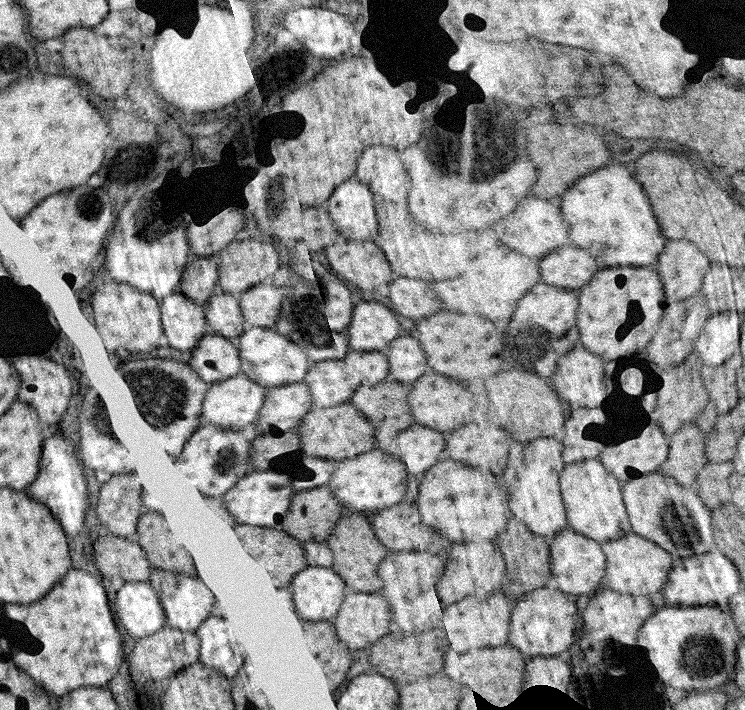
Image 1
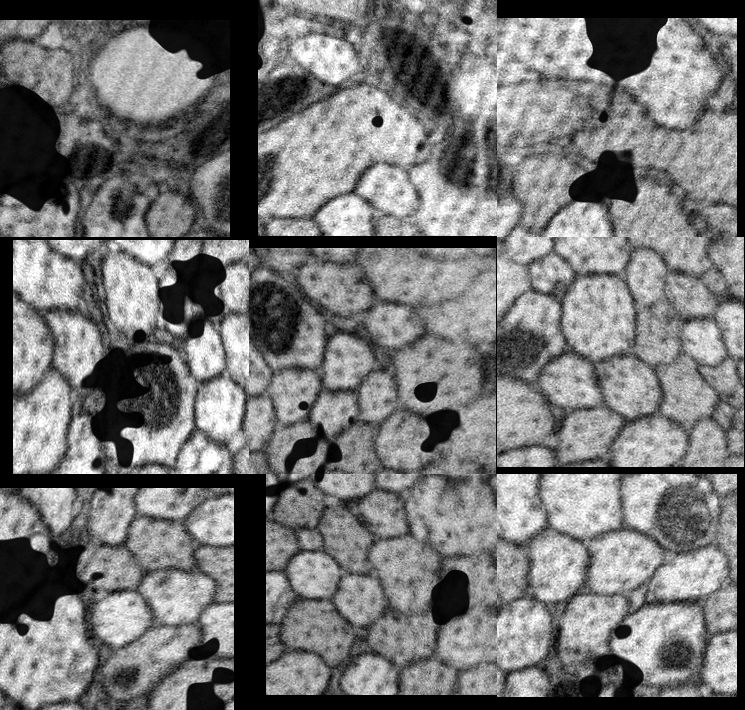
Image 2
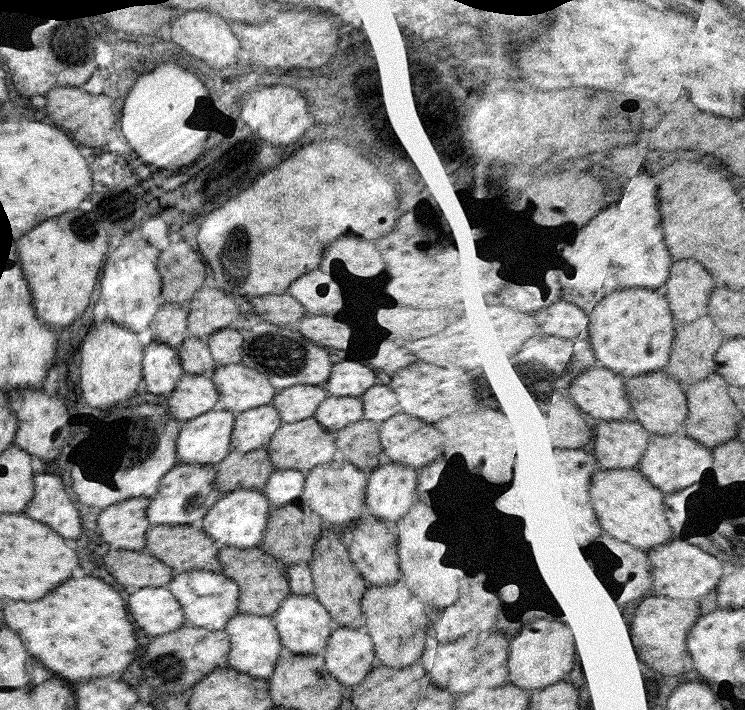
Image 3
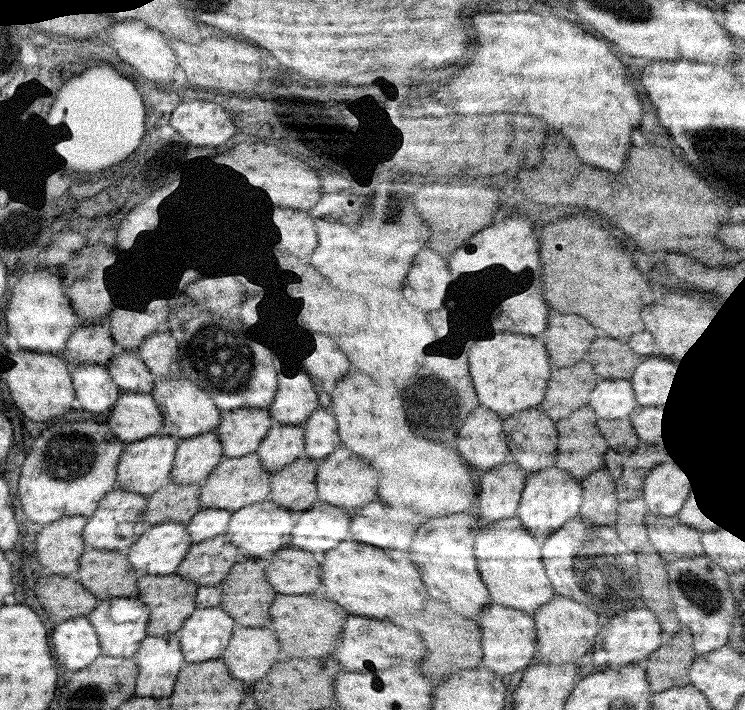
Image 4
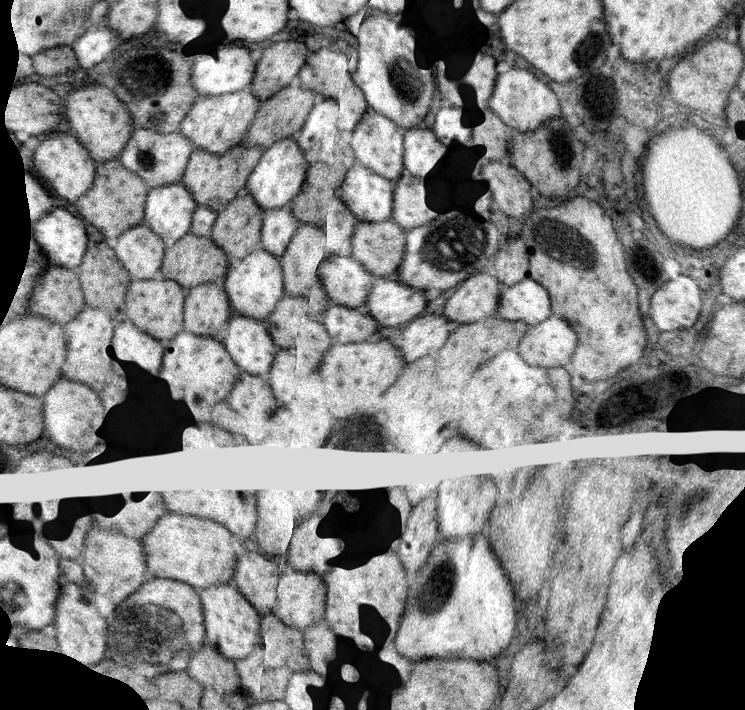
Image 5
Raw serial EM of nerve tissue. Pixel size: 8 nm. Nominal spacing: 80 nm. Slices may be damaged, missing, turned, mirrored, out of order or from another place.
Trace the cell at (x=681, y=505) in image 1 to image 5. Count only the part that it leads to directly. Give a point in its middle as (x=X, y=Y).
(x=156, y=633)

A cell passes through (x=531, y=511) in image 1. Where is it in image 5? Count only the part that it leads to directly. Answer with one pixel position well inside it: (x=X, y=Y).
(x=219, y=495)

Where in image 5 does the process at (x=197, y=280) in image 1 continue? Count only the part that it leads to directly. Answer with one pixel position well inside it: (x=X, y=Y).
(x=487, y=132)

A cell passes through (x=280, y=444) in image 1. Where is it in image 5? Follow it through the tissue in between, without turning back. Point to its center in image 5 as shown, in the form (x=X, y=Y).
(x=320, y=192)

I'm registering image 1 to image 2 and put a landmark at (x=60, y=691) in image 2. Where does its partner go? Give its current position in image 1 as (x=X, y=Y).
(x=86, y=674)

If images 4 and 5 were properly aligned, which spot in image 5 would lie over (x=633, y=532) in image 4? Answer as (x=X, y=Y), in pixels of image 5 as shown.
(x=170, y=689)

